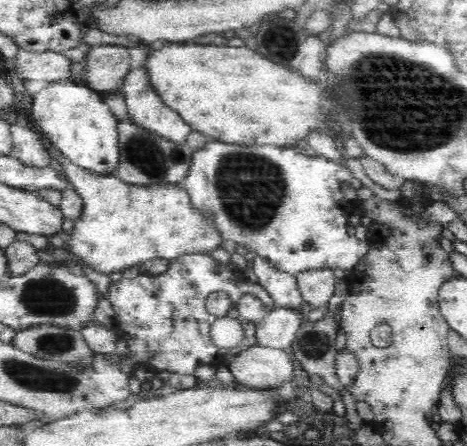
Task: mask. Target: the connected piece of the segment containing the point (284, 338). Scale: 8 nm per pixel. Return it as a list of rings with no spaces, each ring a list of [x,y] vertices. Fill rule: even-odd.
[[[277,306],[257,325],[257,344],[271,349],[289,350],[303,325],[301,309]]]

